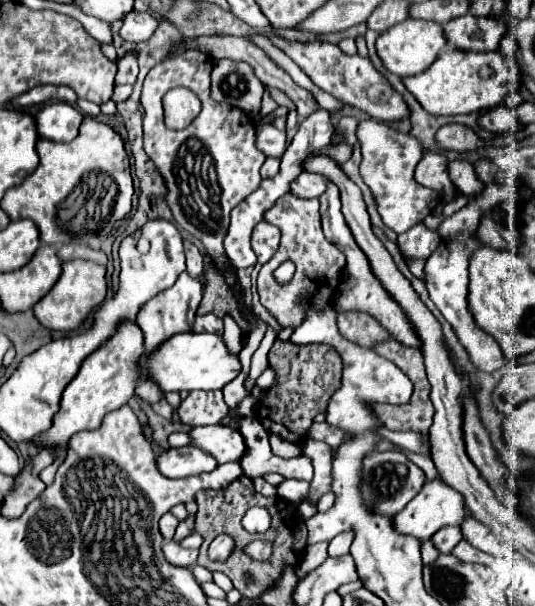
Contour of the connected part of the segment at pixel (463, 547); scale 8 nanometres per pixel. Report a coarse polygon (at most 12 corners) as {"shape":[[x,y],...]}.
{"shape":[[461,540],[453,554],[461,562],[487,564],[489,554]]}

